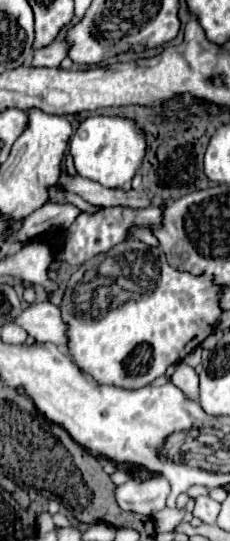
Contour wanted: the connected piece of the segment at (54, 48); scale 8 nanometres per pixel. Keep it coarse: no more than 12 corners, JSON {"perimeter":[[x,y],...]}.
{"perimeter":[[56,39],[34,51],[32,67],[58,67],[68,43]]}

